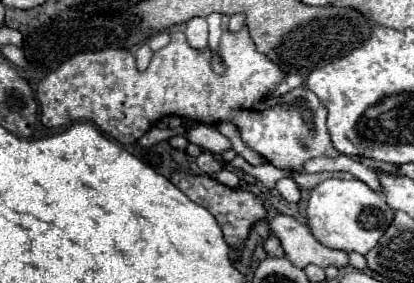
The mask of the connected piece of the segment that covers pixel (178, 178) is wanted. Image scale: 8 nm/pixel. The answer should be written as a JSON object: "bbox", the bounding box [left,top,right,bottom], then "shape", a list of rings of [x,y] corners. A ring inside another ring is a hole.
{"bbox":[172,173,266,249],"shape":[[[174,173],[172,175],[172,183],[182,191],[186,193],[194,203],[206,207],[216,219],[218,219],[218,225],[222,227],[224,231],[224,237],[226,237],[226,243],[230,243],[232,249],[238,249],[240,243],[244,243],[244,239],[248,237],[250,233],[250,227],[258,221],[258,219],[264,219],[266,217],[266,209],[262,205],[262,201],[248,193],[248,191],[242,191],[242,189],[230,189],[222,183],[218,183],[216,179],[208,177],[208,175],[188,175],[188,173]]]}

